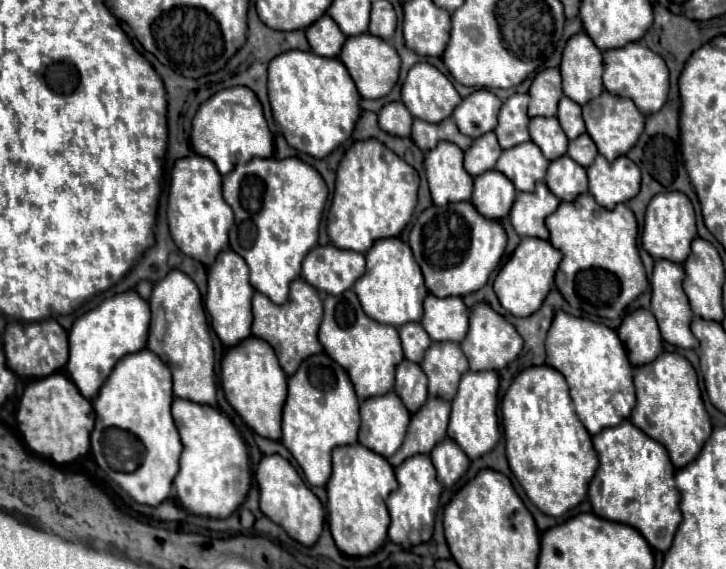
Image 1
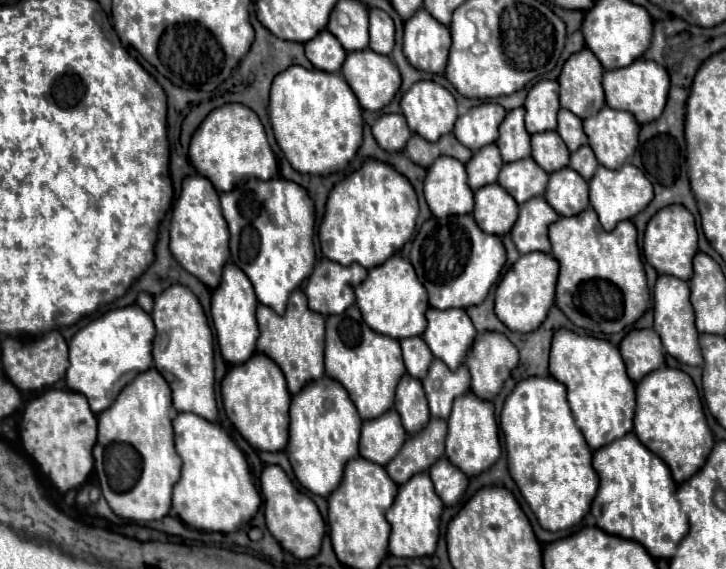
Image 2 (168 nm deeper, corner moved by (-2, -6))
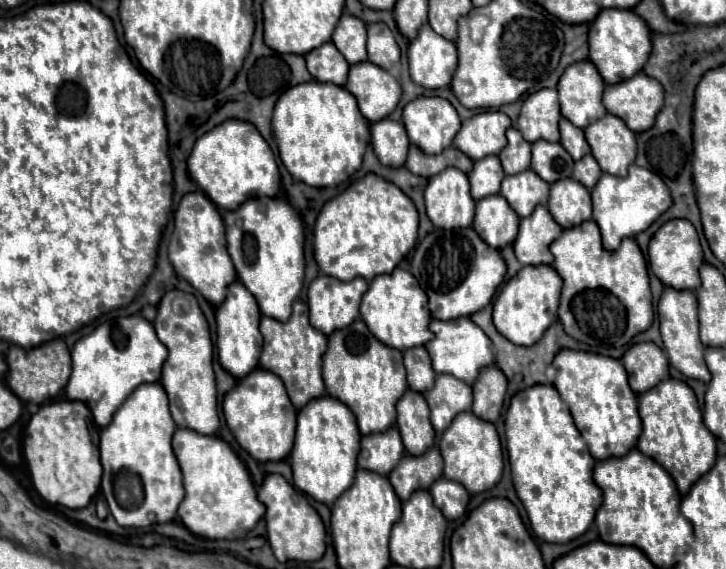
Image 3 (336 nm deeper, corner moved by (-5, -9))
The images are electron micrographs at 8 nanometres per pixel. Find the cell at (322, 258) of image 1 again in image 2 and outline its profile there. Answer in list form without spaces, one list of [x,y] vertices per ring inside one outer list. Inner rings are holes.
[[[321,259],[305,287],[309,309],[323,317],[339,315],[345,307],[355,303],[355,287],[365,279],[365,275],[367,269],[357,263],[343,267],[329,259]]]

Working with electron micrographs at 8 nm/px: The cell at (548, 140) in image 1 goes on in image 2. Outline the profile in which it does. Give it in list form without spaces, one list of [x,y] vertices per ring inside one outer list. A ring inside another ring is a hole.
[[[555,131],[531,135],[531,147],[531,157],[547,173],[559,171],[561,167],[569,165],[569,149],[565,147],[565,143],[561,143],[561,137]]]

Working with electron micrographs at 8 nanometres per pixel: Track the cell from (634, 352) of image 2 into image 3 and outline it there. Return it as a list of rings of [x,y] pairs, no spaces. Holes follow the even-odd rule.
[[[654,342],[632,344],[622,356],[622,364],[628,372],[630,388],[636,394],[650,390],[668,376],[668,358]]]

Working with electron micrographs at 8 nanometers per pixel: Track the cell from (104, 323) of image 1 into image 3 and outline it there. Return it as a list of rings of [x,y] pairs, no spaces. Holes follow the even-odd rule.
[[[132,314],[102,322],[72,348],[72,374],[66,386],[66,396],[68,400],[84,402],[92,410],[94,422],[102,428],[112,420],[112,414],[136,386],[160,380],[166,354],[166,346],[156,338],[152,322],[144,316]]]

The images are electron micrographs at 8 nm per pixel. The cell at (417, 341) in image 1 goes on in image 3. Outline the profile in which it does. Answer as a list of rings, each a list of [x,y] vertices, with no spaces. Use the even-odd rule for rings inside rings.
[[[414,346],[404,350],[404,366],[408,372],[410,390],[420,390],[424,394],[432,388],[436,372],[432,368],[432,360],[424,346]]]

